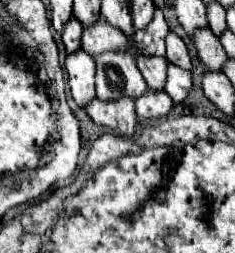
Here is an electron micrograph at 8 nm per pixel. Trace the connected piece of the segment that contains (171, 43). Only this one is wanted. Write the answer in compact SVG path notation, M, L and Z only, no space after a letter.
M169 32L167 34L167 62L169 64L177 64L179 68L185 68L185 70L191 70L191 58L189 58L189 52L187 52L187 46L185 42Z

